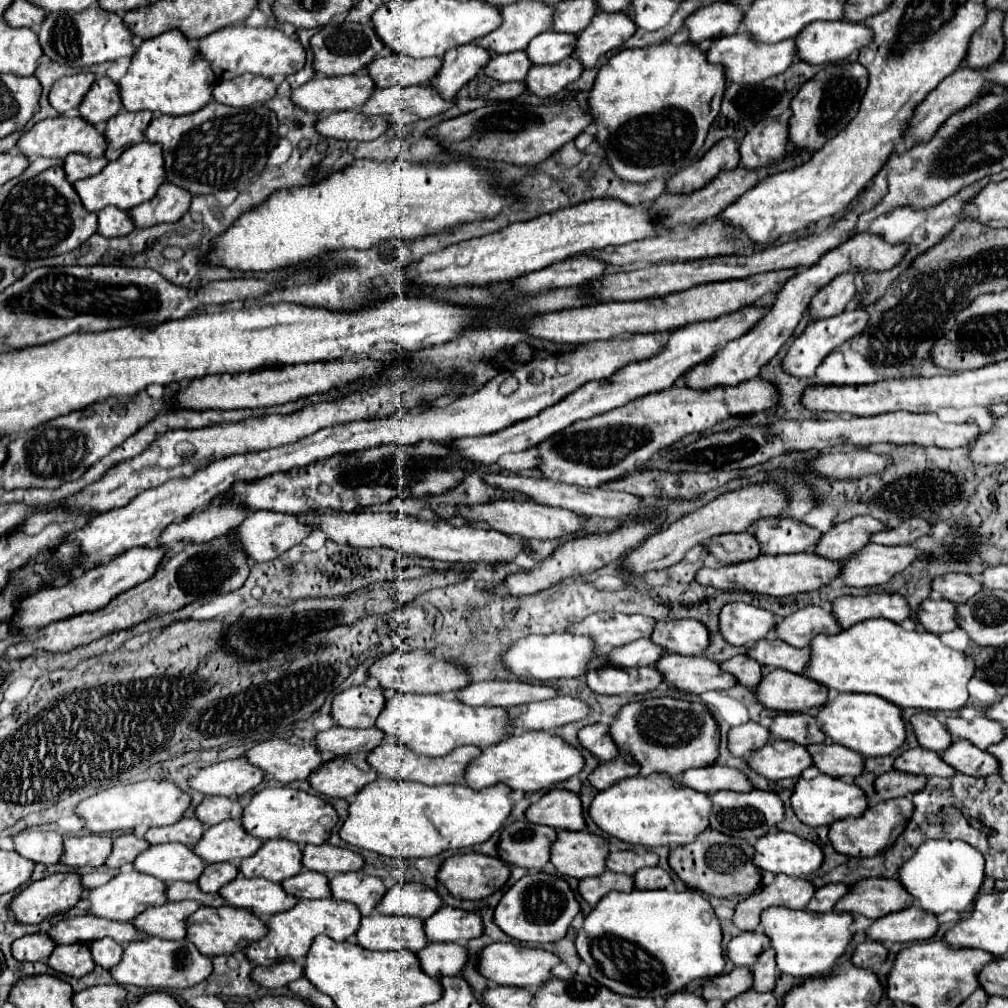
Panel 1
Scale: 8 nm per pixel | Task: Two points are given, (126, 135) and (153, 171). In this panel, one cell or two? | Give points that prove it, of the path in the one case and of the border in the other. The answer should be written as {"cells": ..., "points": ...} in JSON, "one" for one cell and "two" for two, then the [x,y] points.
{"cells":"two","points":[[108,161],[116,161],[125,152],[125,149],[130,149],[130,146],[138,145],[139,143],[142,143],[144,140],[146,140]]}

